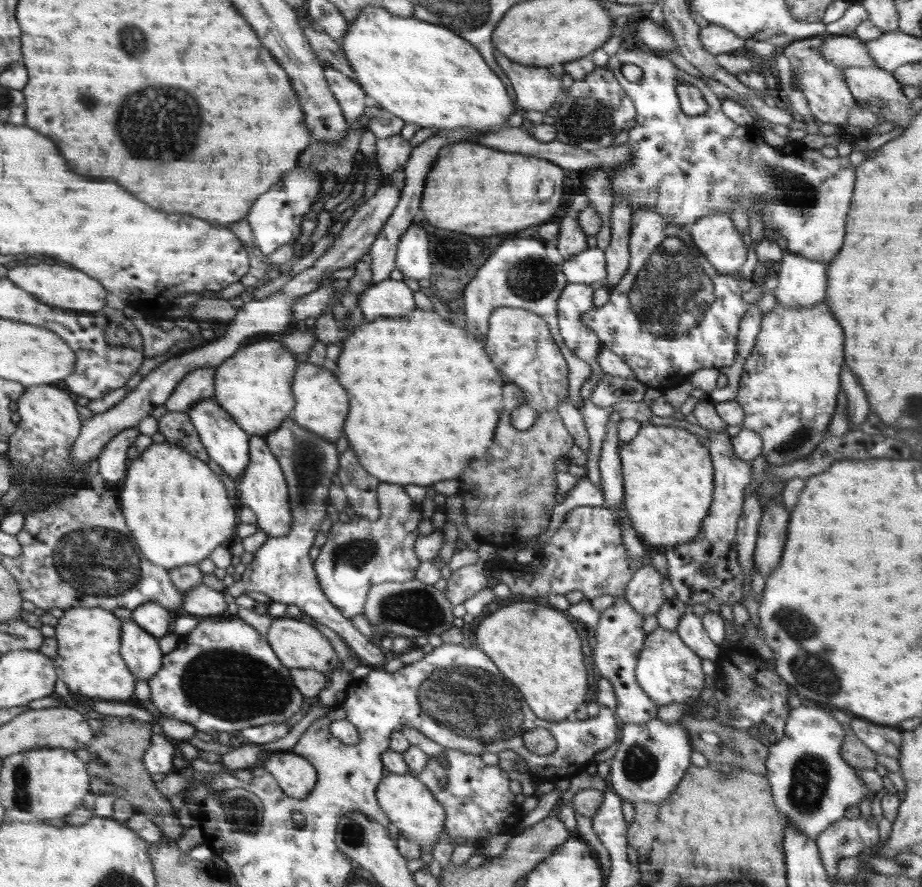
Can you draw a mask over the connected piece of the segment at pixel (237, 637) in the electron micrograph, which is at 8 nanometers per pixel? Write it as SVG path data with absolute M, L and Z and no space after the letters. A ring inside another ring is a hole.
M227 615L224 617L205 618L196 630L193 630L189 635L180 636L177 647L166 655L164 668L153 676L149 681L149 685L151 686L151 699L162 716L185 721L193 725L197 730L208 732L216 737L222 732L238 732L246 728L252 728L252 726L282 724L286 722L292 714L296 714L298 710L300 710L304 698L302 698L302 693L296 689L295 682L290 678L290 673L291 670L288 670L287 665L284 665L283 661L276 656L274 649L271 647L271 643L266 642L264 638L260 638L260 634L258 634L256 628L252 628L250 624L246 624L246 622L240 620L240 618Z

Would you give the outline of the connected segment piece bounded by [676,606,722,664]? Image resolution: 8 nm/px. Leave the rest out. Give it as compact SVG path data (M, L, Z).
M686 606L684 615L678 621L676 632L696 653L704 659L710 659L716 664L716 659L721 658L721 648L711 639L707 629L702 628L703 618L692 614L692 606Z

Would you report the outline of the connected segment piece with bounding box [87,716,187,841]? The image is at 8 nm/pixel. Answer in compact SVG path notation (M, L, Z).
M103 716L103 729L92 745L90 762L87 764L91 772L91 790L99 794L114 794L118 799L126 799L133 804L137 813L148 815L151 820L170 838L180 840L186 834L177 816L178 810L172 802L158 790L156 782L152 780L152 773L144 763L146 754L151 748L155 734L152 732L154 724L134 720L134 718L119 718Z

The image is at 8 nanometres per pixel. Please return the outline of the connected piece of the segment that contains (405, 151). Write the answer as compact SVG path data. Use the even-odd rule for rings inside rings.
M400 133L376 142L376 164L387 182L390 182L392 172L404 170L410 155L409 140L404 139Z

